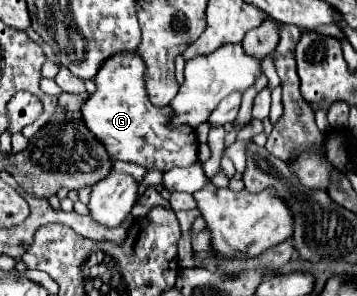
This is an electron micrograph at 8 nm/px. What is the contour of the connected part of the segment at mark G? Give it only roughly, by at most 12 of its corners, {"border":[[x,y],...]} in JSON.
{"border":[[137,51],[105,59],[81,105],[111,159],[197,161],[191,127],[149,103]]}

